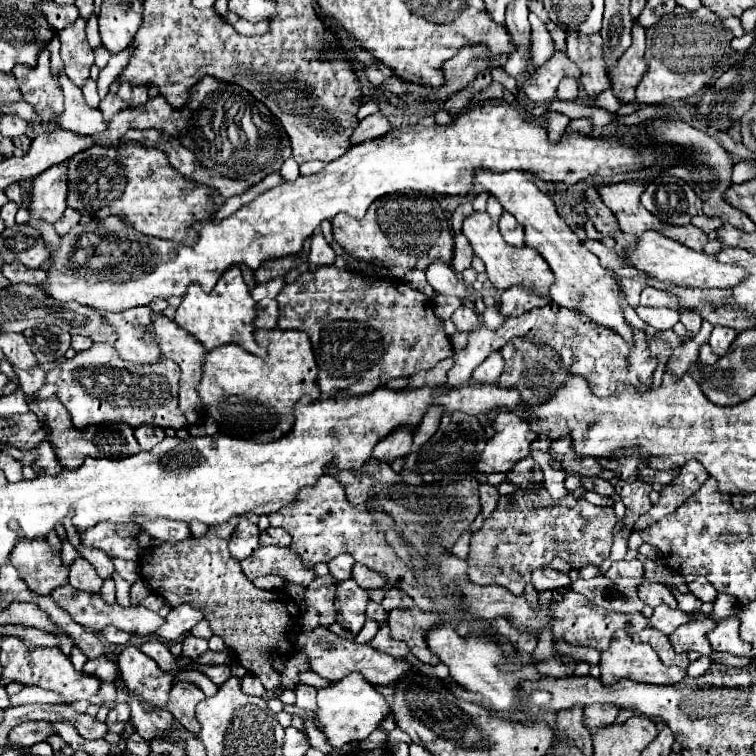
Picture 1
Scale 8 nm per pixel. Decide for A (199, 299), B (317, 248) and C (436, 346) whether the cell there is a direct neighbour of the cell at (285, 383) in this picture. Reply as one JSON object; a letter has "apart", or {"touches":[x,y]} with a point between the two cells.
{"A":{"touches":[245,348]},"B":"apart","C":{"touches":[312,352]}}

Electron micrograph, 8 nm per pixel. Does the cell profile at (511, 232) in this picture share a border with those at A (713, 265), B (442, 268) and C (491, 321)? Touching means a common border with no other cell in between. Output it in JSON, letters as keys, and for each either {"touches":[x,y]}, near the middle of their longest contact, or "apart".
{"A":"apart","B":"apart","C":"apart"}

